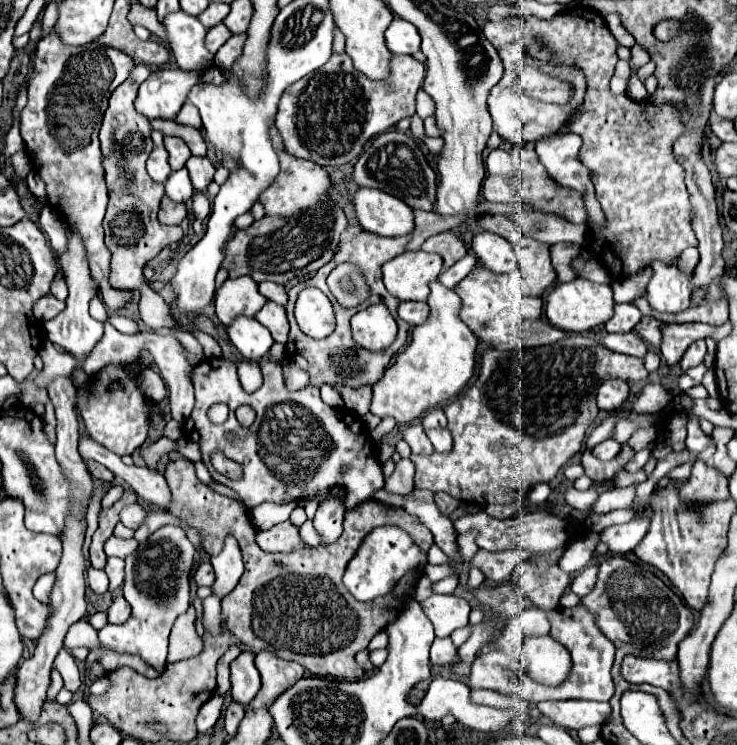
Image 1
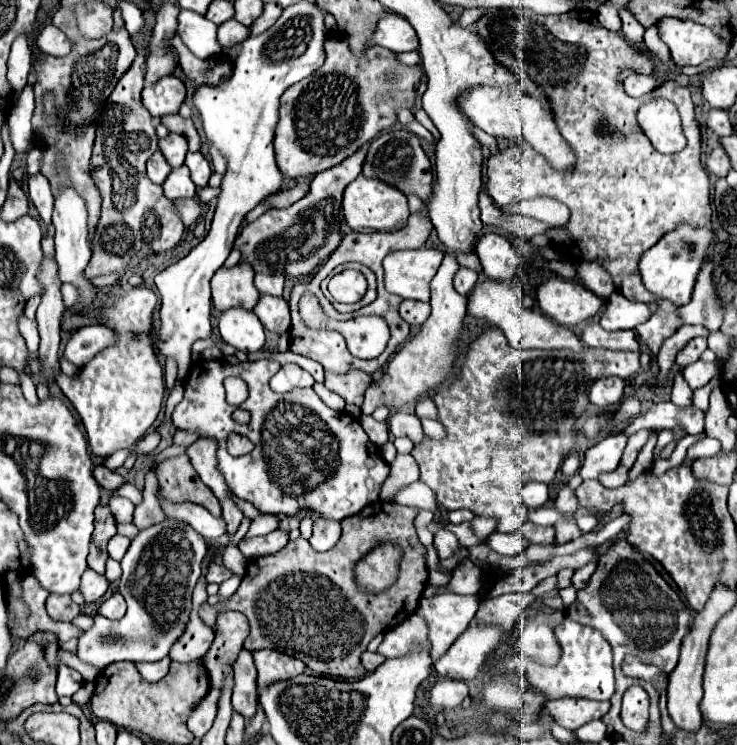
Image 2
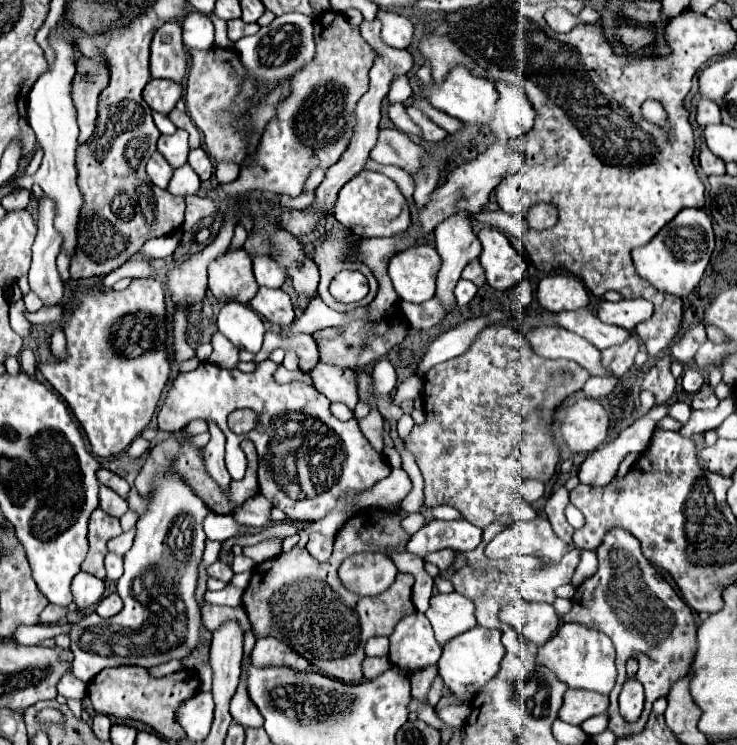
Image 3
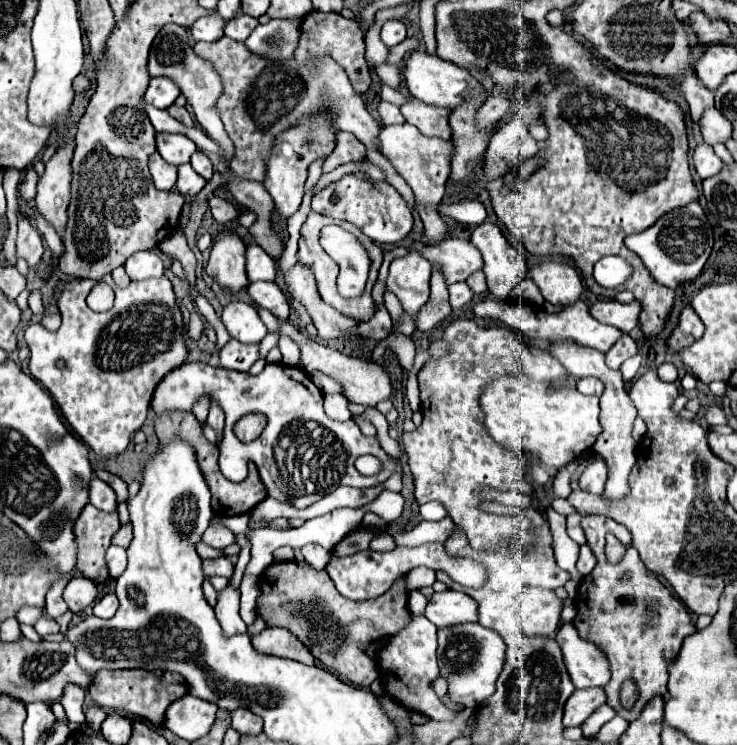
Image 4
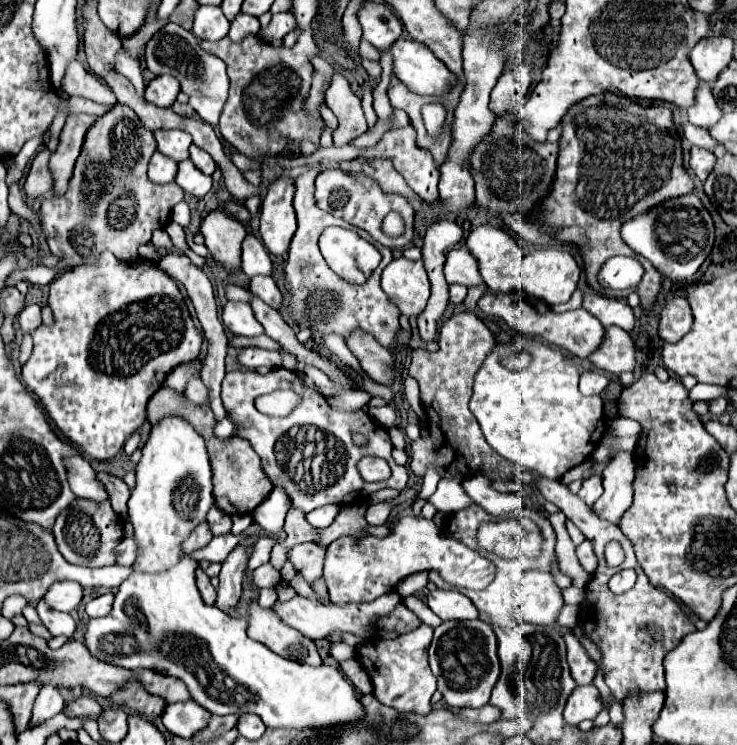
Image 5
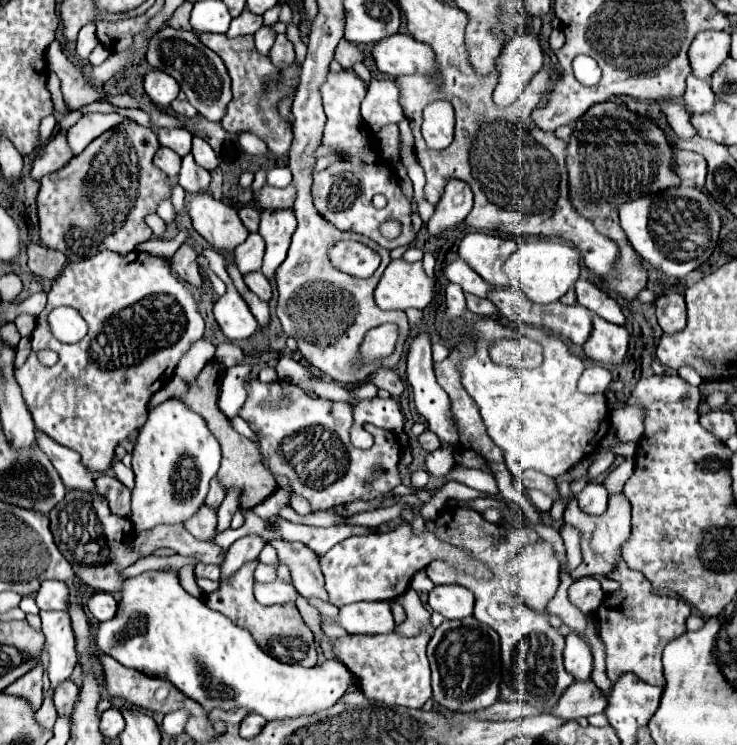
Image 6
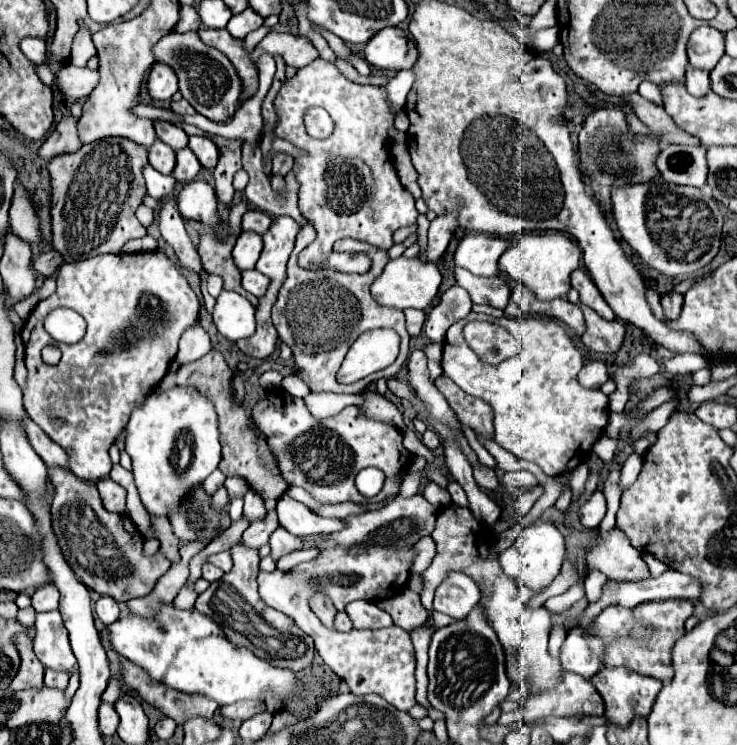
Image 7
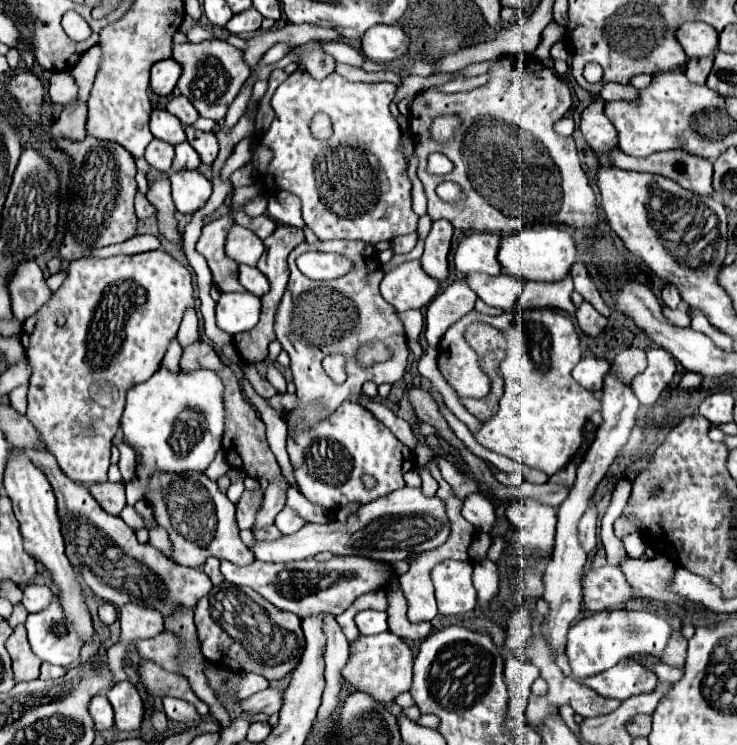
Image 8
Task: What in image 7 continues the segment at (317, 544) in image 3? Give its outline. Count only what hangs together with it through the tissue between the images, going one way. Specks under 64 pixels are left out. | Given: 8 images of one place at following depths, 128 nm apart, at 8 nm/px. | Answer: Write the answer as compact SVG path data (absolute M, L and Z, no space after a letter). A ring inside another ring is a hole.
M278 528L270 536L270 548L272 548L272 558L280 558L284 554L290 554L294 550L302 548L302 540L284 528ZM316 594L316 596L312 596L312 600L310 600L310 608L312 608L312 612L322 620L322 624L324 626L328 626L328 628L334 628L332 624L334 624L334 616L336 616L336 608L334 608L334 604L328 600L328 596L324 596L324 594Z

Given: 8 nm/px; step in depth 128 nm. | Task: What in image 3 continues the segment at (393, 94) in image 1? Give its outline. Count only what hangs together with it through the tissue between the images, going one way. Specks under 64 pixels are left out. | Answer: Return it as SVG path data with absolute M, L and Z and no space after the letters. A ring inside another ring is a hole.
M326 12L314 20L314 38L316 38L316 56L304 70L300 70L292 78L290 82L292 92L276 106L276 116L272 124L268 124L268 128L264 130L252 164L244 166L240 170L238 180L234 180L232 184L218 184L218 188L222 188L228 196L236 196L238 192L244 190L268 190L276 194L298 196L302 192L308 174L314 168L322 170L330 168L348 148L356 126L354 108L356 102L364 96L364 92L368 92L368 72L372 68L372 60L376 60L376 52L372 52L372 46L366 44L360 32L352 28L346 22L346 18L338 12Z

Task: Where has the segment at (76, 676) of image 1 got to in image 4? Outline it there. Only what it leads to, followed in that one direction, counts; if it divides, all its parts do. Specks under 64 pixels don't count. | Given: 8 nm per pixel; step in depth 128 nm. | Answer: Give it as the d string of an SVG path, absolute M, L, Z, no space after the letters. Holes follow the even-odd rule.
M66 684L60 702L62 702L62 706L64 706L64 710L66 710L70 722L84 724L84 712L82 712L84 694L86 694L86 690L80 688L78 684Z

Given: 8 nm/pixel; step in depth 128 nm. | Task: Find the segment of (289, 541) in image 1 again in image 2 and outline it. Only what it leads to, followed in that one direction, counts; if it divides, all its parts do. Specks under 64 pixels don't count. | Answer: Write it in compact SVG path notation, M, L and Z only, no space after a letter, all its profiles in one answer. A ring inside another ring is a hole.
M274 530L266 536L258 536L258 538L250 538L250 540L242 540L238 544L238 548L244 552L244 556L248 560L264 556L264 554L274 554L278 550L282 550L288 544L288 532L286 530Z

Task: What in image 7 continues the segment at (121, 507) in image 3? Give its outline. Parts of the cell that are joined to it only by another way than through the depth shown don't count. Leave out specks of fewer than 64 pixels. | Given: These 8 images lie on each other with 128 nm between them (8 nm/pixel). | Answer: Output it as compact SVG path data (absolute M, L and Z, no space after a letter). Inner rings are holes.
M28 420L24 426L26 426L26 434L28 434L30 444L38 452L38 456L44 460L44 464L48 468L60 466L60 468L68 470L68 454L54 440L48 440L46 432L42 432L38 428L38 424L32 424L32 420Z

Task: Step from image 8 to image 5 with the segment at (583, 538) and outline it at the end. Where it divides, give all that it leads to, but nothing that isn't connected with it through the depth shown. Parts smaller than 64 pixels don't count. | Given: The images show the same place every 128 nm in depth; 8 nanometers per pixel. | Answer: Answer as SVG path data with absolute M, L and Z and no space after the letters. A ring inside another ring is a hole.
M592 474L584 480L578 496L588 504L592 506L600 496L602 496L602 476L600 474Z

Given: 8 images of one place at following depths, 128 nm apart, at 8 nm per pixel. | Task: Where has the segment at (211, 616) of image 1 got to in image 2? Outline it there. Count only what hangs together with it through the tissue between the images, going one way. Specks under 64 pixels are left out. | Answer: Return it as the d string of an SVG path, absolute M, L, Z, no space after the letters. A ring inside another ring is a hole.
M232 576L232 578L228 578L226 582L222 582L222 584L220 584L220 590L218 590L218 596L222 596L222 598L232 596L232 594L236 592L236 588L238 588L240 580L242 580L240 576Z

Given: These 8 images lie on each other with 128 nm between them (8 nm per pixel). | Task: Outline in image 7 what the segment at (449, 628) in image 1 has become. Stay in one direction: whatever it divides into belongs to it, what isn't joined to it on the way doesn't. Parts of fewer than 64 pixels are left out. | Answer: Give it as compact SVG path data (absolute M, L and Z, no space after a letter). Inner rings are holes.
M450 572L448 578L436 588L434 610L448 614L454 620L462 620L480 602L480 590L470 576L462 572Z

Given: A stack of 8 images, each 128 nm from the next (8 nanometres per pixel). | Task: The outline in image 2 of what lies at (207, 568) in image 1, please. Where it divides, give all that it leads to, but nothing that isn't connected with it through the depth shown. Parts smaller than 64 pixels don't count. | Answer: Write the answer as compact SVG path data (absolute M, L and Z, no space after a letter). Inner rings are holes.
M212 562L210 566L208 566L208 574L206 574L206 582L208 584L212 584L212 582L216 582L216 584L220 584L220 582L224 582L224 580L228 580L232 576L232 572L228 572L222 564L218 564L218 562Z

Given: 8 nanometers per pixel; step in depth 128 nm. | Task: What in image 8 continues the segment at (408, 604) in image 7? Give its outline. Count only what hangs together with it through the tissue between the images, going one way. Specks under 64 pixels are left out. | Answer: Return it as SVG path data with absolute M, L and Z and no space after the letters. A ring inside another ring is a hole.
M398 590L398 592L388 592L388 626L390 626L390 632L402 636L404 640L424 640L430 630L432 630L432 624L430 622L420 622L420 624L412 624L406 616L408 612L408 604L404 600L404 592Z

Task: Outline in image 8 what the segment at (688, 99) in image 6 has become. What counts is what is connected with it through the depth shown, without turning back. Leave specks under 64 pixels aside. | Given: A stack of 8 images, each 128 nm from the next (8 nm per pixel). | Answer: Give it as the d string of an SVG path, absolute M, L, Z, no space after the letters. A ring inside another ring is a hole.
M708 56L708 58L692 58L686 62L686 76L692 84L706 84L706 78L708 78L708 72L712 70L712 58L714 56Z

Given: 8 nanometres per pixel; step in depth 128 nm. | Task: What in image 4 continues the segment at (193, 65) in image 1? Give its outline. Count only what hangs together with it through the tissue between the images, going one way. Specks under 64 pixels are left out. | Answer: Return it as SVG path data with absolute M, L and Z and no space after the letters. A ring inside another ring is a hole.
M218 14L204 16L204 18L198 18L190 26L190 34L192 34L194 40L202 40L202 42L220 40L220 36L224 36L224 24L226 22Z

